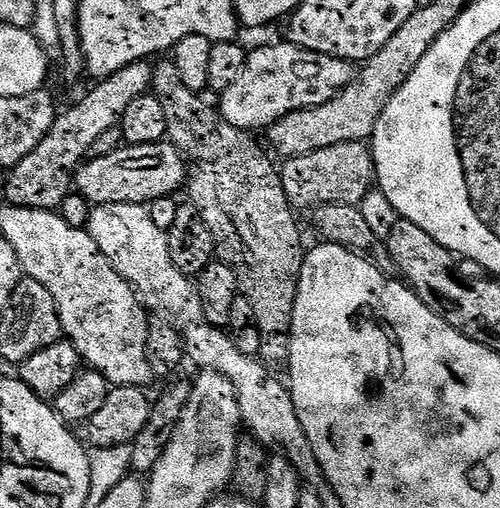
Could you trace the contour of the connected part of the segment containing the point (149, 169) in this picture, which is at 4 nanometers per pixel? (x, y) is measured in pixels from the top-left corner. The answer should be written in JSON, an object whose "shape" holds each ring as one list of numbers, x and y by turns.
{"shape":[[158,144,145,148,120,148,115,154,92,156,74,175,74,186,86,201,97,206,149,204,172,193,186,182,186,170,181,161,168,163,168,156]]}

